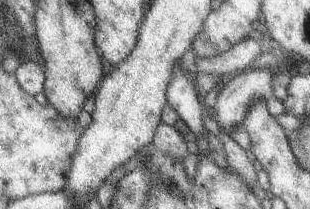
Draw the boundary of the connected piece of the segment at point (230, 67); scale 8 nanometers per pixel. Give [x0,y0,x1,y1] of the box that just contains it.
[195,37,263,82]

